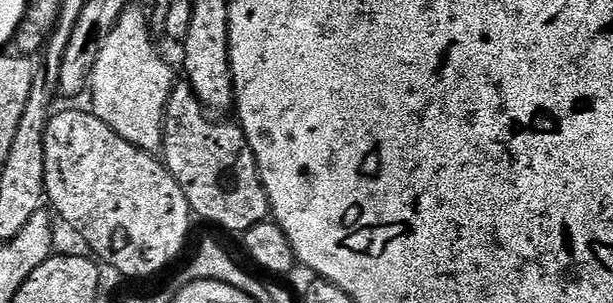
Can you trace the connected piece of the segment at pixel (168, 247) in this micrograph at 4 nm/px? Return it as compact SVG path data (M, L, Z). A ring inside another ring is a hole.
M89 110L60 111L51 114L48 125L46 126L46 132L44 133L44 185L46 186L46 199L52 208L53 214L59 220L62 218L68 226L75 227L78 230L79 237L95 251L93 254L103 264L106 263L115 266L122 276L130 278L131 275L134 279L146 279L149 275L154 275L157 271L164 270L181 253L182 246L185 245L186 238L190 235L192 212L188 201L184 197L184 189L176 181L176 177L172 177L172 173L167 169L165 162L161 158L155 157L151 152L138 148L134 144L130 144L124 137L118 136L100 117L94 115Z

